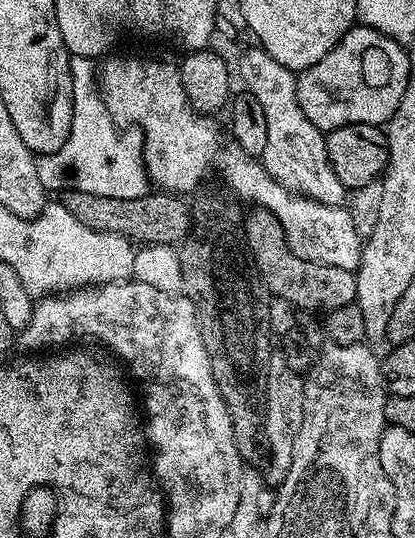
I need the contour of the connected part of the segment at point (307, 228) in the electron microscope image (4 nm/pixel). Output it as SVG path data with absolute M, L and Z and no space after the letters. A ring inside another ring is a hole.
M115 55L105 58L99 64L100 95L104 99L106 109L117 124L137 123L141 127L137 128L144 137L144 168L148 170L149 180L155 186L156 183L160 186L157 188L168 193L192 191L217 167L221 177L224 178L225 185L233 191L231 194L237 200L243 201L245 204L247 204L246 202L252 203L248 205L255 205L272 214L273 220L278 224L279 230L288 243L288 248L295 255L301 255L303 259L311 263L321 263L355 272L356 268L360 266L360 254L364 252L364 243L358 229L354 229L354 217L350 217L347 206L322 205L317 199L307 199L304 195L298 195L296 192L286 189L278 181L271 179L266 173L263 162L253 161L245 151L241 151L239 145L233 143L226 134L225 128L223 131L215 123L217 120L213 116L202 115L190 106L186 97L186 89L182 85L182 77L175 62L159 63L156 59L148 59L143 63L140 59L127 59L124 55Z

